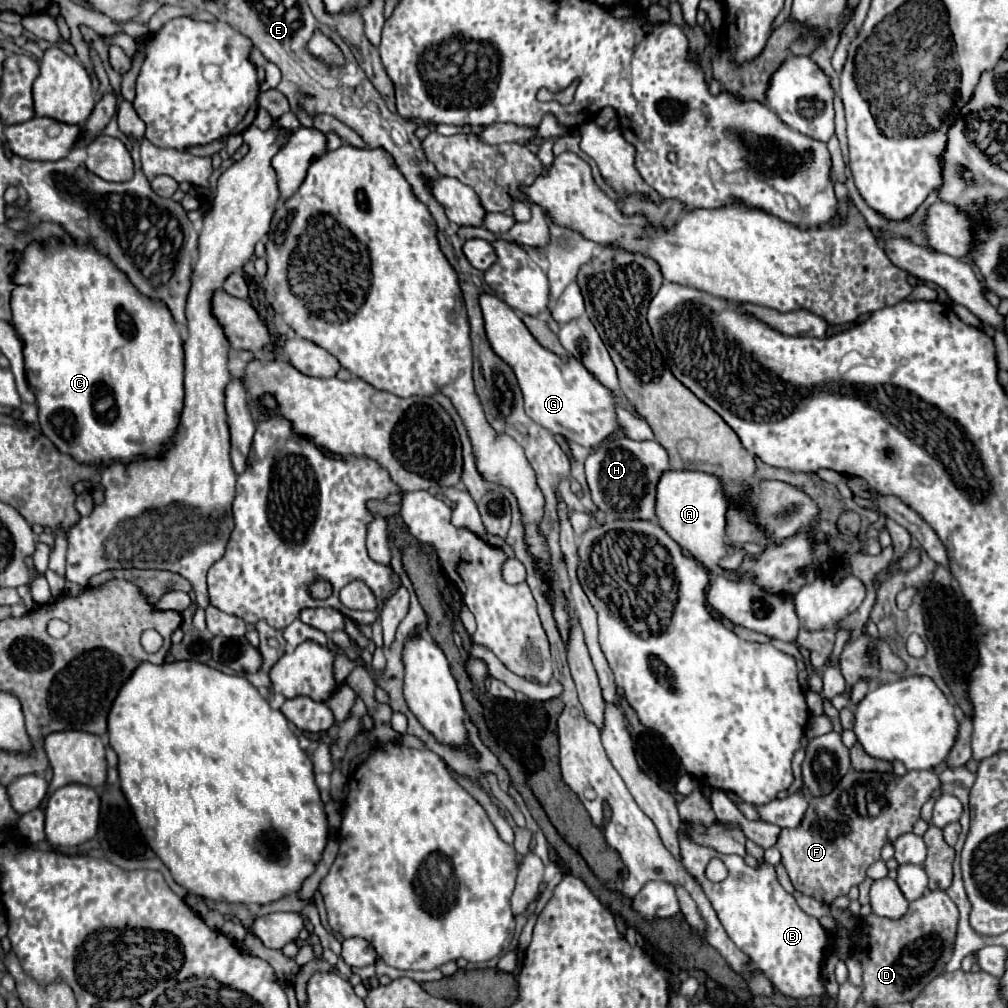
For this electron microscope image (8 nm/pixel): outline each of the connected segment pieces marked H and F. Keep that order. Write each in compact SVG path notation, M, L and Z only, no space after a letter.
M623 434L603 440L585 460L585 476L595 506L623 520L655 518L655 484L665 470L669 470L667 452L657 440L639 442Z
M851 770L829 796L809 798L801 826L793 830L783 828L775 844L795 890L833 904L837 896L859 886L867 878L867 868L881 858L883 844L913 830L921 806L939 786L935 772L913 770L905 776L893 776Z

